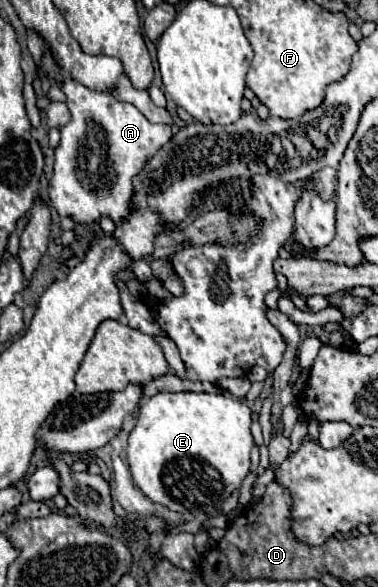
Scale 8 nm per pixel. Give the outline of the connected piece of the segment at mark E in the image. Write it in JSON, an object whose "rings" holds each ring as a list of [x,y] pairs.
{"rings":[[[158,393],[148,397],[140,405],[138,423],[128,437],[128,465],[132,477],[146,497],[176,513],[212,513],[242,485],[242,479],[250,471],[250,451],[254,447],[250,423],[250,409],[236,397],[218,393]]]}

